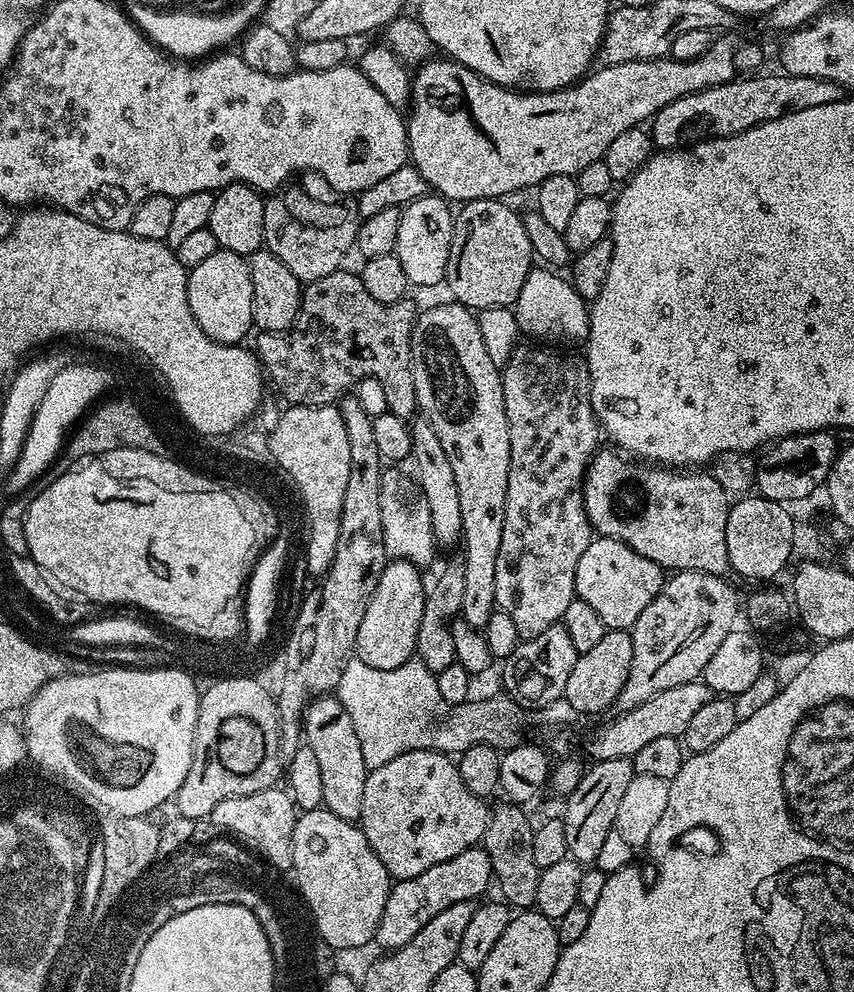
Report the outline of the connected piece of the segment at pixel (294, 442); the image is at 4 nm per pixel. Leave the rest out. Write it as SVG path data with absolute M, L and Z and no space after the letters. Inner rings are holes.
M318 405L290 412L280 428L276 429L273 447L281 463L304 488L298 496L302 501L303 515L308 518L306 565L313 577L323 577L336 558L342 497L346 495L346 481L350 479L350 438L347 437L346 422L342 422L339 407Z

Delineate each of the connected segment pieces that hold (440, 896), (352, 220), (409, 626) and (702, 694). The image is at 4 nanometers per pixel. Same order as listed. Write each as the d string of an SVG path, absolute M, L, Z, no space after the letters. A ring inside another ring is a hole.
M473 846L462 850L462 854L454 854L454 858L446 858L446 862L438 862L438 866L430 866L430 870L422 870L414 878L397 880L388 891L386 910L382 910L382 918L378 922L375 943L381 944L381 949L391 950L406 946L430 918L442 914L454 906L454 902L463 900L475 901L493 883L490 858L484 853L483 847Z
M293 186L285 187L264 201L264 248L272 252L302 282L326 278L326 274L341 271L344 255L353 251L356 243L358 216L351 207L339 208L336 204L323 204L320 200L311 200L304 192Z
M398 559L385 564L381 570L357 634L355 655L366 662L366 666L378 670L394 670L413 659L426 595L426 580L424 584L420 572L417 565Z
M703 679L682 682L682 686L674 686L671 690L662 690L662 694L654 694L642 706L634 706L629 712L619 713L609 724L596 728L588 740L588 752L593 761L609 760L610 758L631 758L644 749L649 742L657 738L683 737L686 726L690 726L690 718L706 702L710 702L714 694Z

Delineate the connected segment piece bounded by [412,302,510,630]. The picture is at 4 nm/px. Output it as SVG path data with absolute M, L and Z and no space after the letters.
M447 302L448 304L436 304L433 308L428 308L417 315L412 327L412 369L414 370L414 390L416 391L417 409L429 419L430 426L434 428L434 433L441 440L442 448L446 450L446 455L450 458L451 469L454 470L455 481L458 484L459 505L462 510L462 547L464 546L464 566L462 610L460 616L470 626L483 630L486 622L490 622L490 614L497 611L496 595L494 594L494 569L498 567L498 550L502 547L502 522L506 522L506 486L508 485L508 475L510 474L510 430L506 422L506 406L502 398L502 375L501 369L486 354L486 345L482 342L482 330L478 330L478 322L473 309L466 308L462 304Z

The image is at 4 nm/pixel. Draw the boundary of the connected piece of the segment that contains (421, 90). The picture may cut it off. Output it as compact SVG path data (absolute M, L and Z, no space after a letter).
M716 38L697 60L661 58L605 64L589 71L584 79L577 80L569 88L560 88L557 92L504 88L500 84L491 84L457 60L429 58L415 69L411 77L412 100L406 116L410 162L426 178L429 189L449 202L508 198L511 192L535 189L546 178L575 176L586 170L590 162L603 160L606 146L610 146L618 134L651 121L662 106L680 96L735 79L737 70L733 52L731 43L723 44L720 38Z

